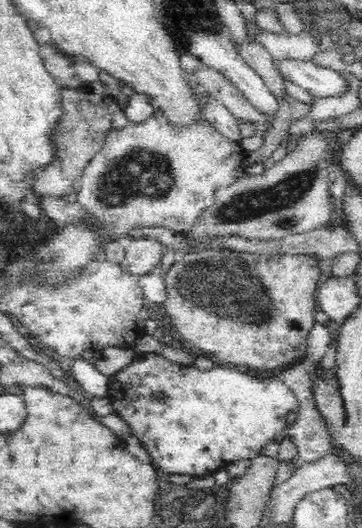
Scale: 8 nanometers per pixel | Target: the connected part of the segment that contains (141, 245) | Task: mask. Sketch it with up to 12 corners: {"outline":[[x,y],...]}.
{"outline":[[153,237],[132,239],[125,247],[125,269],[148,274],[166,246]]}

